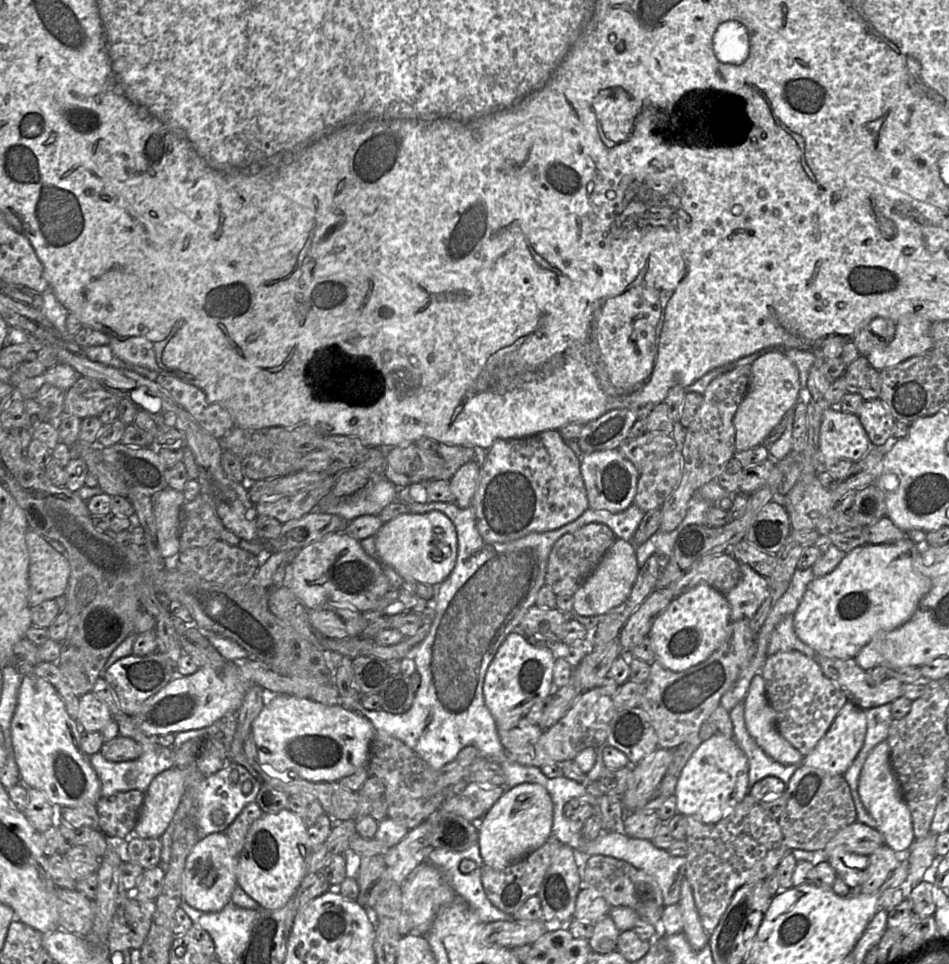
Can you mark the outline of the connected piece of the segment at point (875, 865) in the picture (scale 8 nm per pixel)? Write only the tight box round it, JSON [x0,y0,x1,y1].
[853,845,907,894]

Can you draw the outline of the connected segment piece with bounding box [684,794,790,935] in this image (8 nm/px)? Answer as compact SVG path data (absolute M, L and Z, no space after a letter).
M746 794L727 817L715 824L704 824L691 816L684 816L684 822L688 845L685 878L691 886L701 924L710 935L718 925L736 890L745 884L764 880L777 868L790 850L785 844L778 820L771 818L762 807L761 801L750 794Z

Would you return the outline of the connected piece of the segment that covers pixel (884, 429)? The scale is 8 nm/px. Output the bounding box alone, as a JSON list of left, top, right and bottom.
[858,400,895,446]

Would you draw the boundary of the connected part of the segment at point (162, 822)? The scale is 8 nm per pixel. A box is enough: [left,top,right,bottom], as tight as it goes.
[133,767,187,839]

